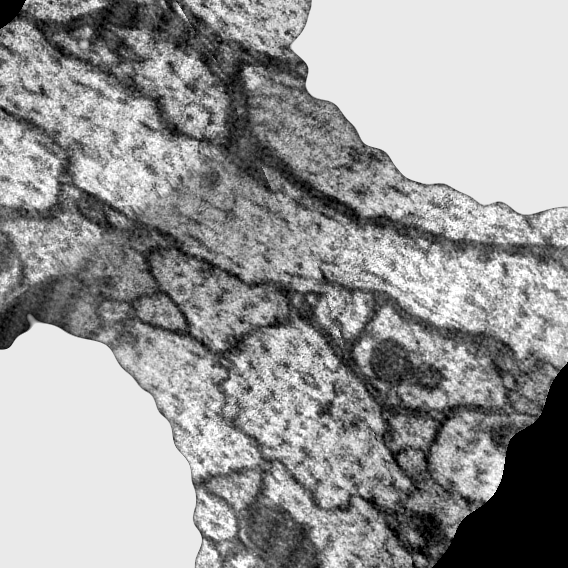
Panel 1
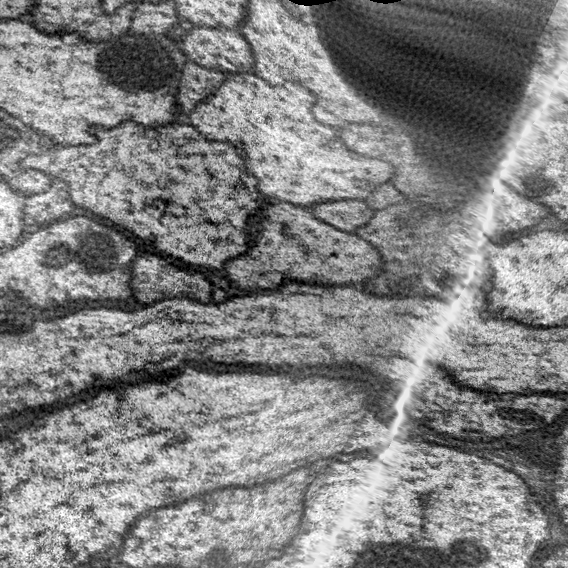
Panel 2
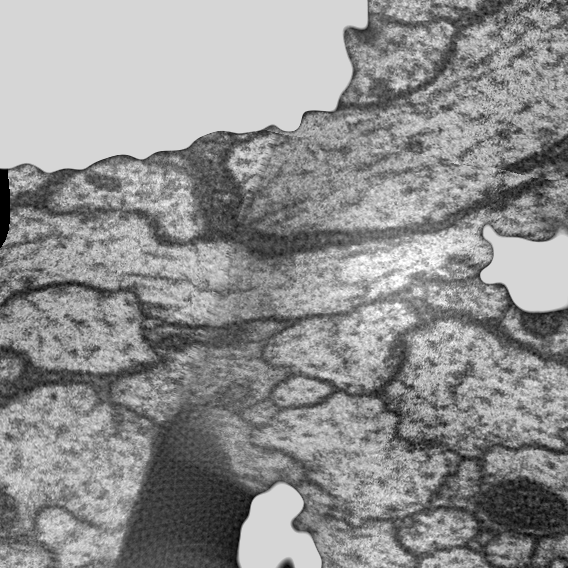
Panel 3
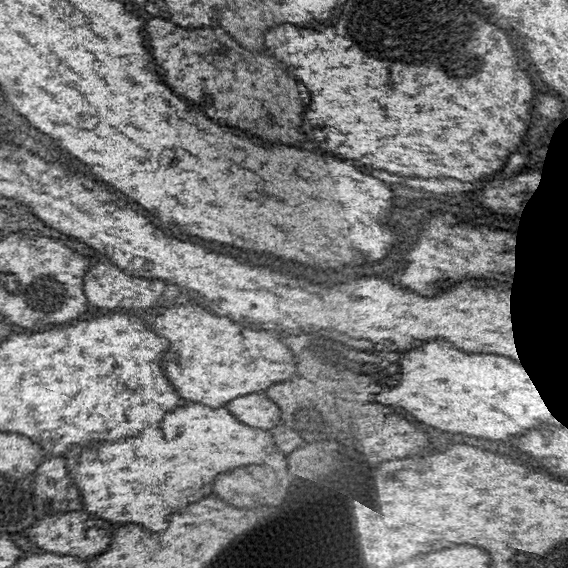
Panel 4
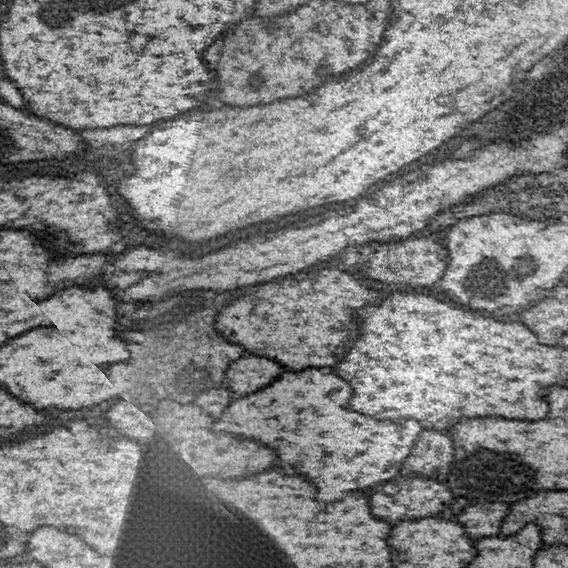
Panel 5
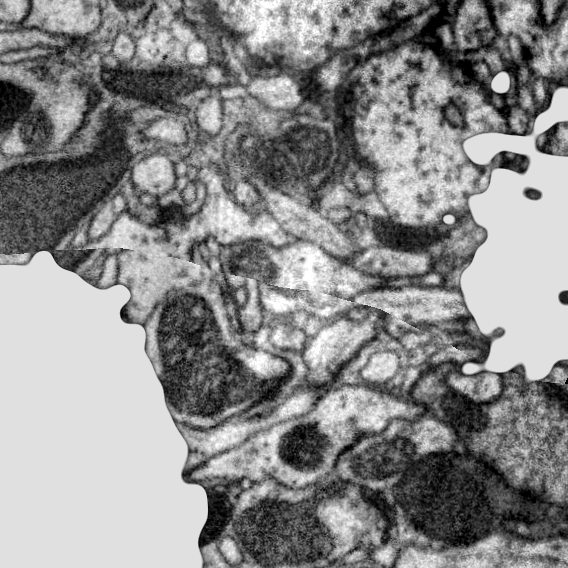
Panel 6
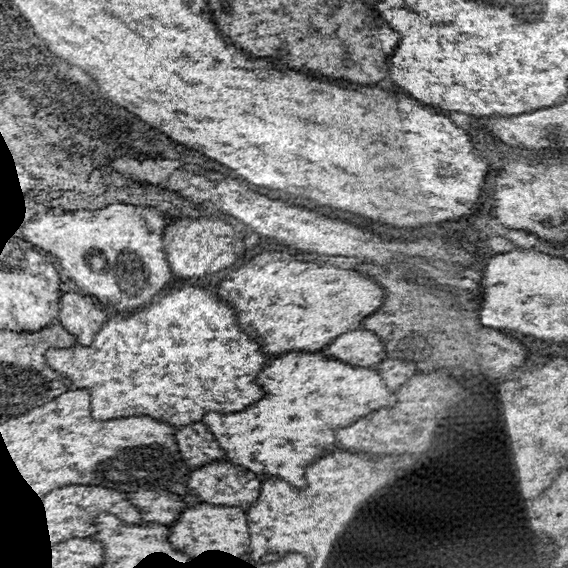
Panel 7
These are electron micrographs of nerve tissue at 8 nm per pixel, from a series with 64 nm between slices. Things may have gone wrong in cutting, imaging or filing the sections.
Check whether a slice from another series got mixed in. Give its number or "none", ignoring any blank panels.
6

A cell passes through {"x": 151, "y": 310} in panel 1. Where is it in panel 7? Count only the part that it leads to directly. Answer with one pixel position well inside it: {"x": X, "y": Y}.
{"x": 356, "y": 347}

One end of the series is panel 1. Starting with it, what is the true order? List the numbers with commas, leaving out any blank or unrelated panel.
1, 2, 3, 4, 5, 7

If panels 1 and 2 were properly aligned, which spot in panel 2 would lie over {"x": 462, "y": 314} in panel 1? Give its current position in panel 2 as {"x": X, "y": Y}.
{"x": 58, "y": 326}

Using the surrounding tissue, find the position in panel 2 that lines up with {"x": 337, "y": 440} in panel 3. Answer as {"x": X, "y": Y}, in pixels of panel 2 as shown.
{"x": 300, "y": 161}

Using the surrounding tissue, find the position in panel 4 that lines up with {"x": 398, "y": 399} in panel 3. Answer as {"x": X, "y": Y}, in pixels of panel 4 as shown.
{"x": 169, "y": 406}

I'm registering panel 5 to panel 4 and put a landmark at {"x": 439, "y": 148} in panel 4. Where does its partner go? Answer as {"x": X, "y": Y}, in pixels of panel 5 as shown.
{"x": 93, "y": 96}

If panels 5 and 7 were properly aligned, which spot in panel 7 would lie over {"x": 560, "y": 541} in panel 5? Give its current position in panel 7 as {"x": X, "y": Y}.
{"x": 77, "y": 534}

